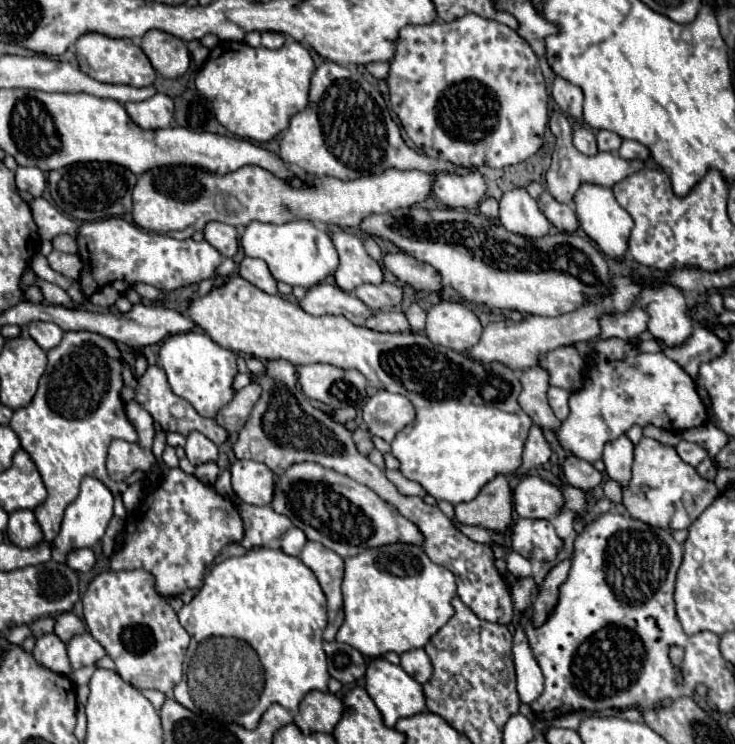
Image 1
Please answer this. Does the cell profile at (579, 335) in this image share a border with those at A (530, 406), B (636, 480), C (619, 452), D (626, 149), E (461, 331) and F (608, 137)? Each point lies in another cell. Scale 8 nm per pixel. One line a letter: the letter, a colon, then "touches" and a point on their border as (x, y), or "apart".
A: touches (529, 367)
B: apart
C: apart
D: apart
E: touches (479, 339)
F: apart

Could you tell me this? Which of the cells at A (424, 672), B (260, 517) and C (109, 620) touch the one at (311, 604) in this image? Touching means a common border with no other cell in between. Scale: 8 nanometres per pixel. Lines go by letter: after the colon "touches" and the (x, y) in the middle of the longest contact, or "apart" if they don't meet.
A: apart
B: touches (263, 546)
C: touches (185, 653)

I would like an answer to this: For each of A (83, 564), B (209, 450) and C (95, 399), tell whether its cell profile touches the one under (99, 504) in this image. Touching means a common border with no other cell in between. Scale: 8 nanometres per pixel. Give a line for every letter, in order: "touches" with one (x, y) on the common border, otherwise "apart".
A: touches (76, 548)
B: apart
C: touches (78, 494)

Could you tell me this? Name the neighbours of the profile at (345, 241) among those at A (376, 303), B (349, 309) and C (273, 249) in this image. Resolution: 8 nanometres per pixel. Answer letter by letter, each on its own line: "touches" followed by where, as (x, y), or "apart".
A: touches (368, 283)
B: touches (341, 289)
C: touches (336, 251)

